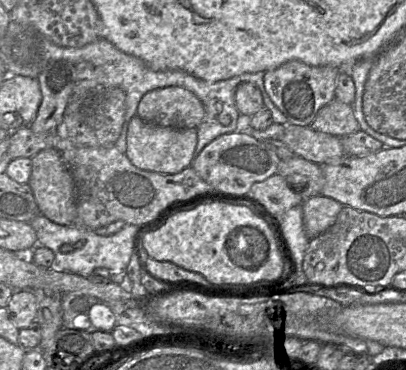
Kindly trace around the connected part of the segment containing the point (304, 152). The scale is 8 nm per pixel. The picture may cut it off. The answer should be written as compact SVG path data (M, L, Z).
M286 124L282 142L295 155L318 165L340 161L346 156L339 137L319 132L311 126Z

